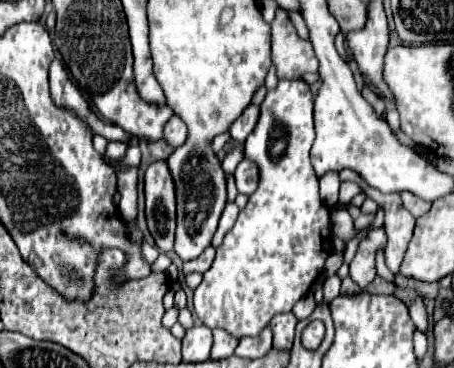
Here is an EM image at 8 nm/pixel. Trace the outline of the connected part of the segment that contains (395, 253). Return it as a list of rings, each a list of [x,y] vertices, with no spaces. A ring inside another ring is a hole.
[[[343,169],[339,173],[339,177],[341,181],[353,181],[353,183],[361,185],[361,189],[367,197],[371,197],[379,205],[383,205],[383,209],[385,209],[385,231],[389,237],[387,247],[385,247],[385,263],[387,263],[391,273],[399,273],[399,265],[405,257],[405,249],[407,249],[411,235],[413,235],[415,217],[405,213],[399,193],[383,195],[377,189],[369,189],[369,185],[365,185],[365,181],[361,181],[357,177],[357,173],[353,173],[351,169]]]

